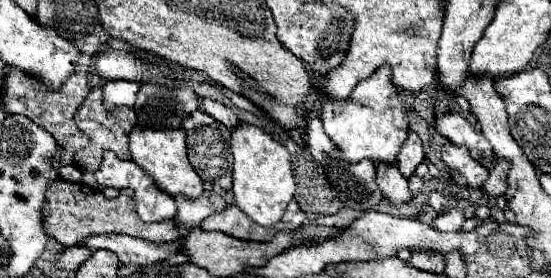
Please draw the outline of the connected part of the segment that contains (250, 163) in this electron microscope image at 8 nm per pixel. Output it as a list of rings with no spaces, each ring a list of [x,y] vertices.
[[[239,124],[231,130],[233,142],[233,196],[235,206],[239,206],[255,224],[259,226],[275,226],[283,214],[287,204],[295,196],[295,176],[291,170],[291,156],[285,146],[265,134],[261,128],[251,124]]]

